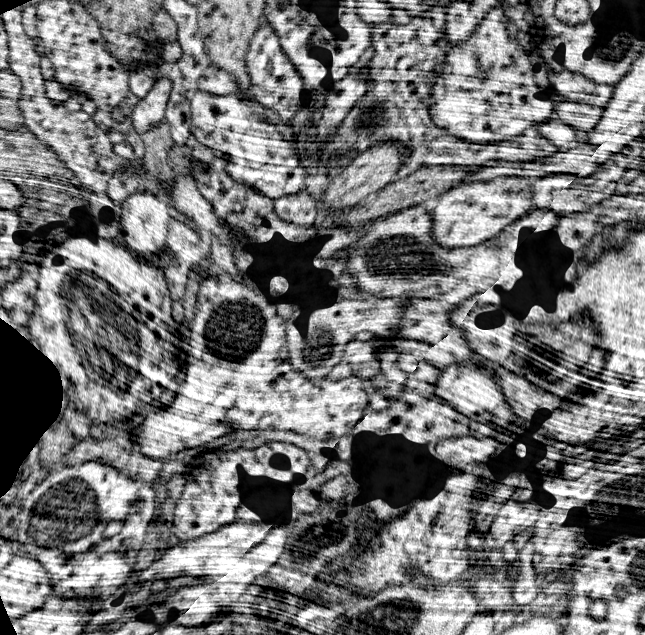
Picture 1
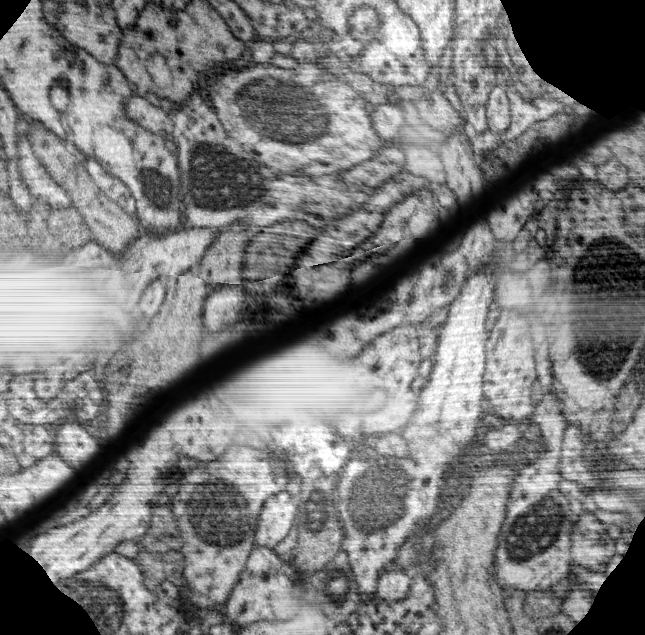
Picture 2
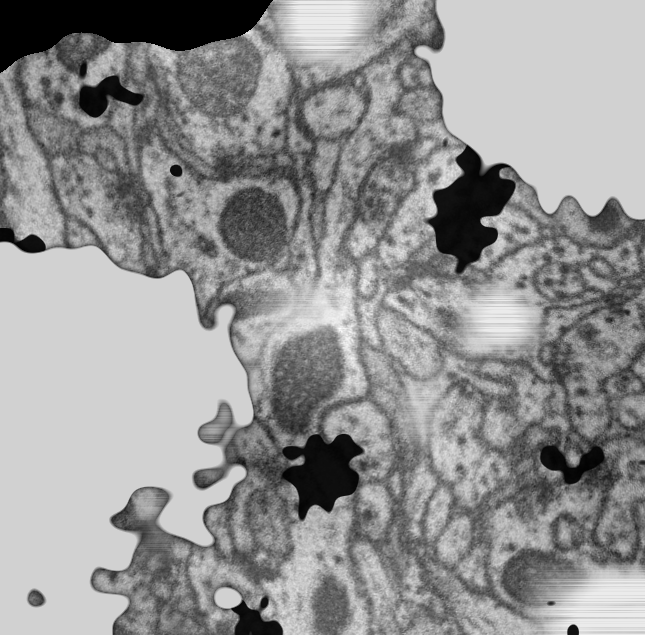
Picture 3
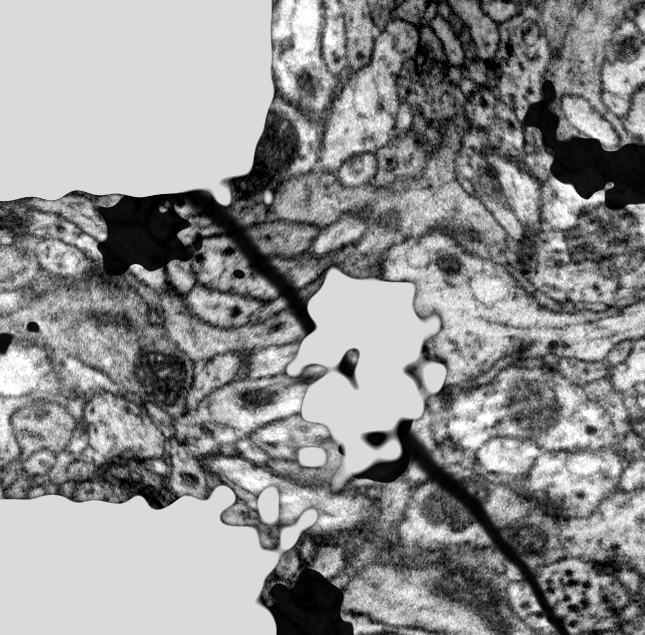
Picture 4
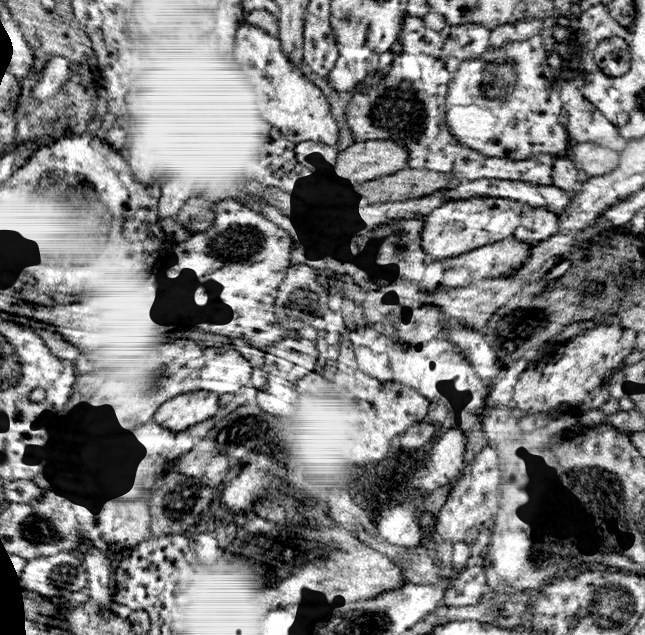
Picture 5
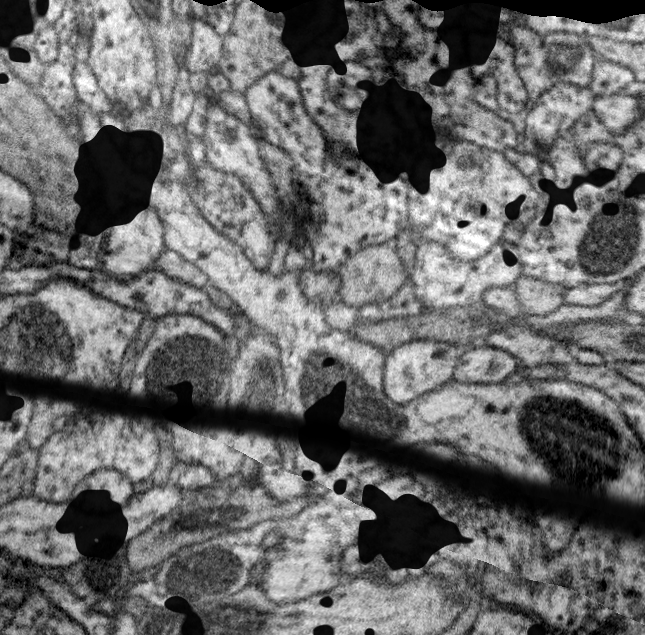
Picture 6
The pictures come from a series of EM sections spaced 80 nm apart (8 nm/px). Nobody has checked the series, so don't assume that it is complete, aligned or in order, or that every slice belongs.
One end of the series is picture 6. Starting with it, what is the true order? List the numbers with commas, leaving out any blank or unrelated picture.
6, 3, 1, 5, 4, 2

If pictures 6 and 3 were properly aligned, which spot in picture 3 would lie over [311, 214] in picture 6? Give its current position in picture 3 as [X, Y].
[421, 276]

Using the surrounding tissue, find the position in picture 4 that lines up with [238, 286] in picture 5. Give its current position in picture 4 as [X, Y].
[455, 318]

